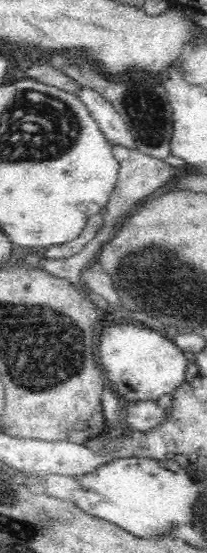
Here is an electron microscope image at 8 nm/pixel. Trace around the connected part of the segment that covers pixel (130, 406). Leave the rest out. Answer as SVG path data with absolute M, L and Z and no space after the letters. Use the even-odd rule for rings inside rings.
M157 401L124 402L125 411L122 414L122 422L126 429L146 431L164 421L169 409L163 409Z

